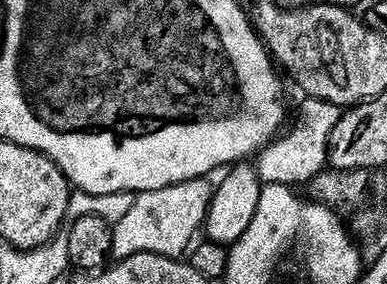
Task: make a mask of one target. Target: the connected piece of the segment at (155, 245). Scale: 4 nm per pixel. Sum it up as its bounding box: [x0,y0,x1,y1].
[110,178,214,261]

